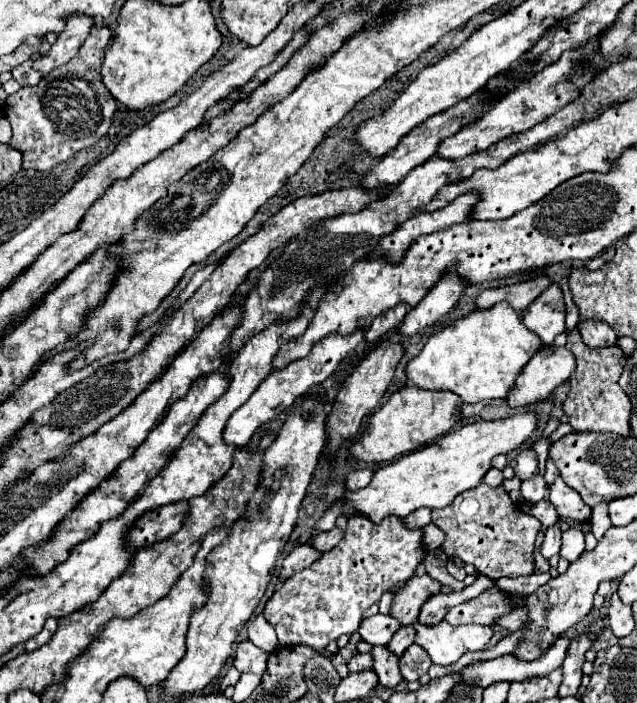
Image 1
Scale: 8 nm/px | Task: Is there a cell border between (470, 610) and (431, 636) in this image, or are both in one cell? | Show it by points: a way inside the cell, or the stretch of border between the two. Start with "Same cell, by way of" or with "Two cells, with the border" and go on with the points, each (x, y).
Two cells, with the border (445, 618), (451, 625), (454, 626), (466, 624), (479, 624), (491, 626)

